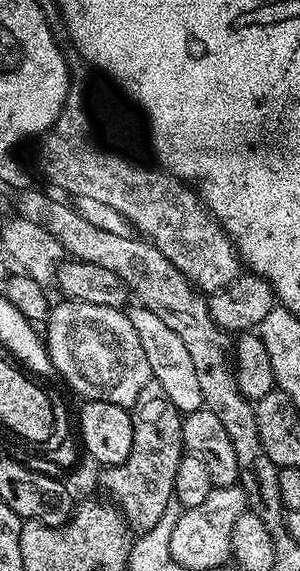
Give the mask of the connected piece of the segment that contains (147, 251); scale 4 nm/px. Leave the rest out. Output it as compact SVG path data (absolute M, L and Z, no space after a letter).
M26 190L18 198L17 213L24 220L38 224L45 232L51 233L71 259L100 264L100 268L116 272L127 291L133 297L135 294L145 309L160 316L160 320L164 320L164 324L168 324L168 328L172 328L172 332L184 340L184 348L188 348L188 356L192 356L192 364L196 368L202 405L220 416L220 424L224 424L224 432L228 432L228 440L232 440L238 465L238 482L247 496L249 509L258 514L260 520L264 520L271 532L281 531L284 526L284 507L280 500L280 468L268 460L268 452L264 452L264 444L260 444L252 402L238 387L231 335L221 330L216 320L212 320L207 295L186 279L180 268L176 268L176 264L172 264L172 260L160 252L160 248L141 236L114 236L111 232L101 231L82 219L73 205L66 203L65 206L46 194Z

